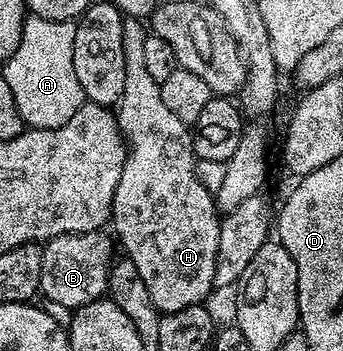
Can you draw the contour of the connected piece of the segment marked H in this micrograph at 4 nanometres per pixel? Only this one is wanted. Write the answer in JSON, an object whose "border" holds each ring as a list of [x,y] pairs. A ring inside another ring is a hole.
{"border":[[[125,16],[122,23],[122,49],[126,55],[126,83],[122,87],[122,95],[118,102],[116,114],[117,120],[120,122],[120,132],[123,133],[128,146],[128,158],[122,167],[122,179],[118,179],[118,187],[114,191],[110,225],[111,228],[116,228],[114,237],[118,242],[119,248],[121,245],[124,248],[123,252],[134,263],[134,267],[138,267],[138,275],[142,275],[142,280],[146,283],[146,291],[150,291],[150,295],[154,299],[154,307],[159,309],[161,314],[165,314],[182,311],[182,307],[194,307],[207,302],[209,300],[207,297],[214,293],[214,267],[218,263],[218,235],[220,234],[222,217],[216,208],[215,196],[202,183],[202,179],[198,179],[196,174],[198,158],[192,146],[192,129],[186,123],[182,123],[182,119],[178,119],[178,115],[172,114],[170,107],[166,107],[166,103],[162,103],[160,82],[154,79],[154,75],[150,75],[150,71],[146,67],[145,48],[148,36],[150,36],[149,30],[141,18]]]}

